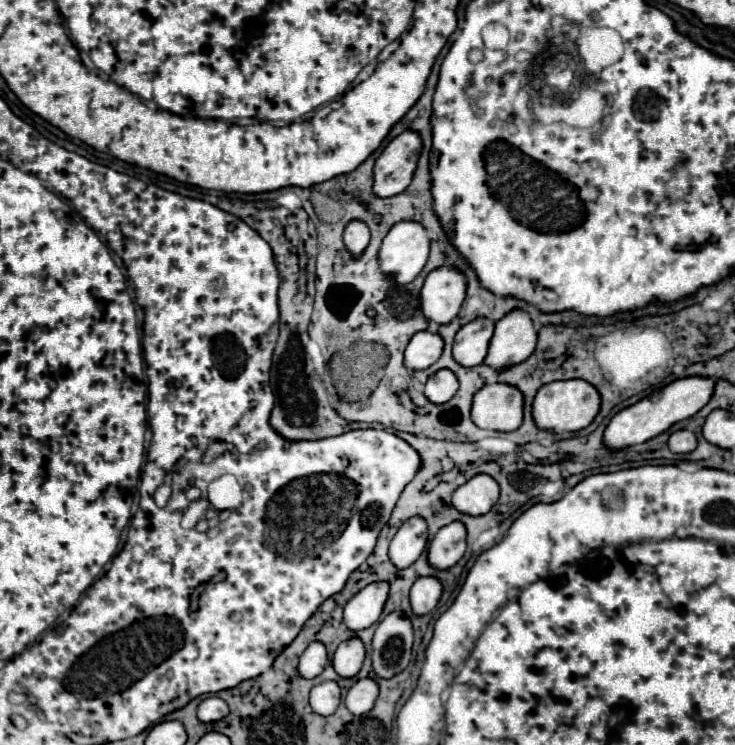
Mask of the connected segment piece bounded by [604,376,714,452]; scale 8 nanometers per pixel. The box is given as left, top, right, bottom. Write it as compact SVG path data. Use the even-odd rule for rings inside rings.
M702 376L674 380L666 388L652 392L650 398L644 398L638 404L620 410L604 430L604 446L610 452L620 452L620 450L624 450L628 446L648 442L650 438L662 434L664 430L668 430L672 424L694 416L700 408L706 406L712 392L714 392L714 380L704 380Z

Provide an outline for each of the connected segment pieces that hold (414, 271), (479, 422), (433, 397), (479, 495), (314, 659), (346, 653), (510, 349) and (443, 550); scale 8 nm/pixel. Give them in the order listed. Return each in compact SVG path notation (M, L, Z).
M398 222L392 226L378 252L384 276L394 276L398 284L412 282L424 268L430 252L426 228L418 222Z
M488 384L476 392L472 422L482 430L512 432L522 424L522 394L510 384Z
M438 370L434 376L428 378L426 388L424 388L424 396L432 402L432 404L446 404L458 390L458 380L456 374L450 370Z
M478 474L460 488L456 488L452 496L452 506L470 516L482 516L488 512L500 496L500 486L492 476Z
M312 642L304 654L300 656L300 664L298 664L298 674L302 678L316 678L318 674L322 674L324 664L328 660L326 648L322 642Z
M350 638L338 646L338 650L332 656L332 666L338 676L342 678L354 678L364 662L364 644L360 638Z
M512 310L496 322L484 364L490 368L510 368L524 362L536 348L536 336L530 316L524 310Z
M452 522L434 536L428 546L428 562L432 568L448 570L452 568L466 550L466 528L460 522Z

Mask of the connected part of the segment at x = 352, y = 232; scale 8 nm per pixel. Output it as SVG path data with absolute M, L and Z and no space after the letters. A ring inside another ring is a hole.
M354 220L346 226L344 230L344 246L348 248L348 252L352 252L352 256L360 256L364 252L364 248L370 242L370 230L364 222Z

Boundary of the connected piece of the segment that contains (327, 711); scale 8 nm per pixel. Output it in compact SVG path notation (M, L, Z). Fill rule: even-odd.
M322 682L310 692L310 706L320 716L330 716L340 704L340 688L336 682Z

